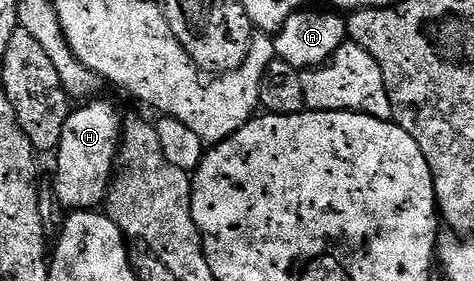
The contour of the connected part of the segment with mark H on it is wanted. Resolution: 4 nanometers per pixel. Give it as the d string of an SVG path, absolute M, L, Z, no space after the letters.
M90 100L88 103L82 104L85 105L82 109L74 108L70 112L67 123L63 127L61 142L57 144L55 150L57 174L53 177L53 193L65 211L96 210L104 202L109 192L109 183L113 179L113 165L117 161L123 121L120 116L116 117L117 109L111 102L101 100Z

